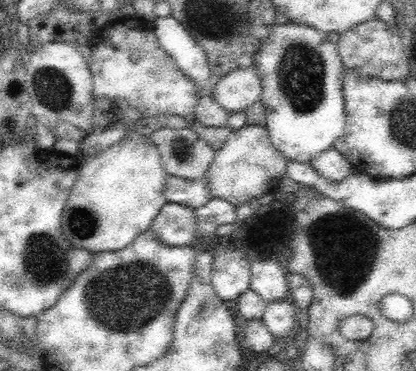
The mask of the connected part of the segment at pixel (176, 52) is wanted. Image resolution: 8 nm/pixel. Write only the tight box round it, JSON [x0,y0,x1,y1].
[151,17,212,89]

